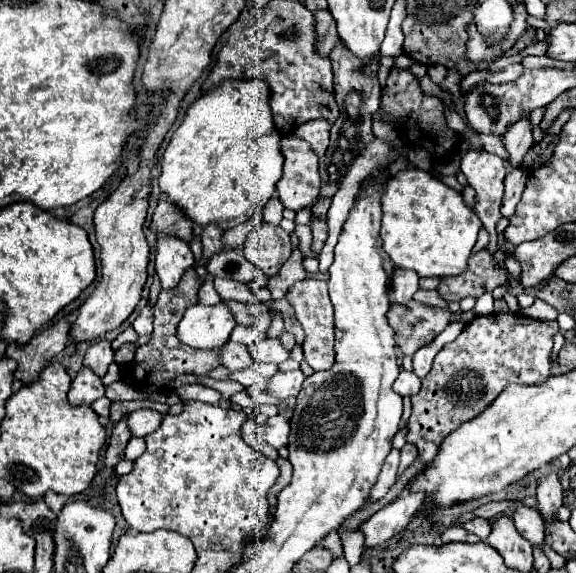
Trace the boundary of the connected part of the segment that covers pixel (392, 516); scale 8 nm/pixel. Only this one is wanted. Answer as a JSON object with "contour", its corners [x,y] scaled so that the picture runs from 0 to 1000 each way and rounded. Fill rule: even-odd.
{"contour":[[[701,860],[688,874],[649,895],[622,920],[622,927],[632,930],[632,955],[656,955],[691,934],[708,916],[715,899],[733,885],[733,878],[736,864]]]}

